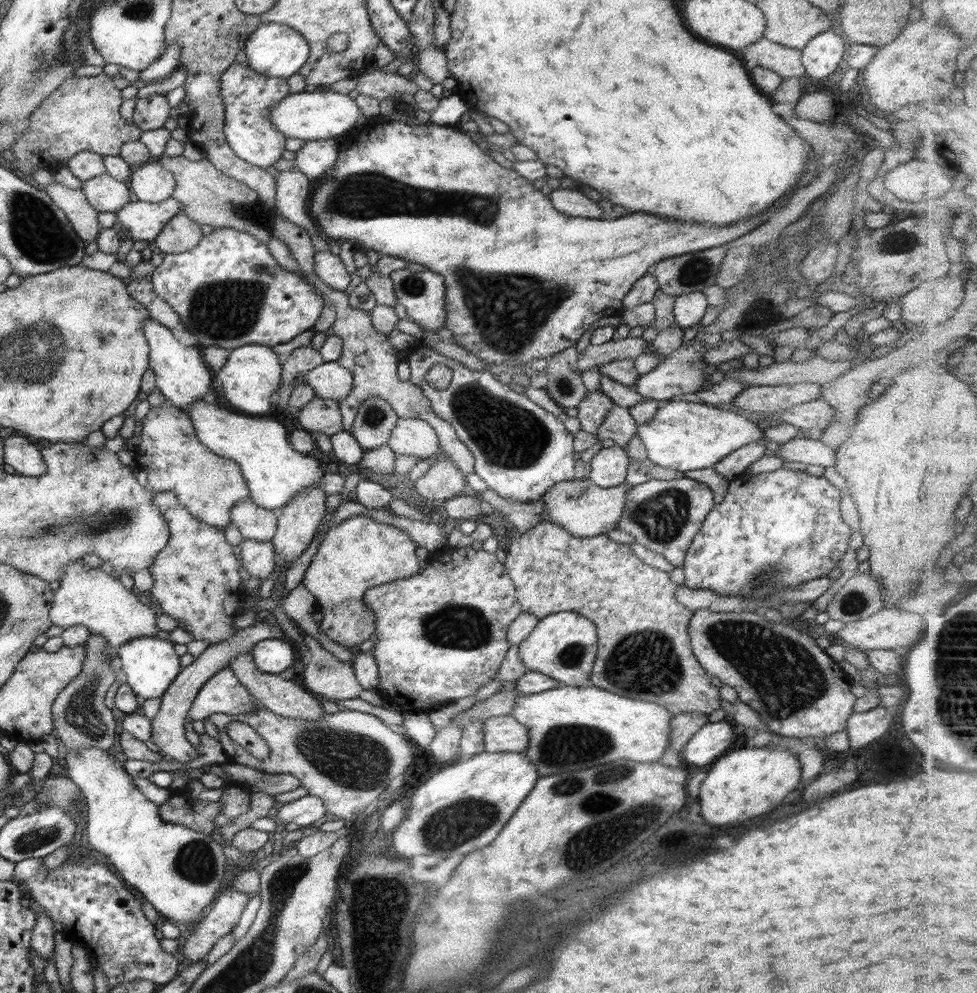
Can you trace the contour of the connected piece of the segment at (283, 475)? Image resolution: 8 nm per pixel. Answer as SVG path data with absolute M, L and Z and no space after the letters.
M212 398L195 399L186 410L197 441L207 451L223 459L233 460L246 482L248 498L253 504L277 512L295 493L305 487L319 485L323 472L320 462L308 455L299 455L288 442L288 434L275 420L255 420L235 416L217 407Z

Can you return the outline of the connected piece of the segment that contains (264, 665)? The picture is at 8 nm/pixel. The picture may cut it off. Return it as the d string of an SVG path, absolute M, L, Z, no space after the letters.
M265 639L255 644L250 653L255 666L264 673L277 675L298 661L297 650L289 640Z

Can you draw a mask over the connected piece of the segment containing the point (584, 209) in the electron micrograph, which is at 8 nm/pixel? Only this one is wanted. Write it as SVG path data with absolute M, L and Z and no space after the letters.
M554 189L548 197L553 208L561 214L588 219L601 218L601 209L597 202L585 197L577 189Z

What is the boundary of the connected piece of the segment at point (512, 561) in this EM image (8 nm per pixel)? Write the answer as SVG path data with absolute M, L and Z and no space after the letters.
M541 520L532 528L527 529L518 538L511 540L508 550L506 551L504 560L504 569L510 576L511 582L515 588L515 598L520 604L521 610L527 614L541 619L548 614L555 614L556 612L576 612L581 616L590 620L596 628L597 637L597 654L593 661L593 666L589 675L589 685L596 686L601 690L607 690L611 694L617 696L625 696L631 700L643 700L643 702L652 702L661 708L664 708L671 716L679 713L700 712L701 714L711 714L713 710L719 708L719 695L717 687L709 683L709 676L699 666L697 660L693 656L690 649L690 640L687 634L687 621L692 615L692 611L684 606L681 606L675 600L676 585L671 582L668 573L661 571L655 567L644 564L633 555L633 551L629 549L627 544L619 544L608 539L605 534L587 538L573 538L567 534L560 526L549 522L548 520Z

